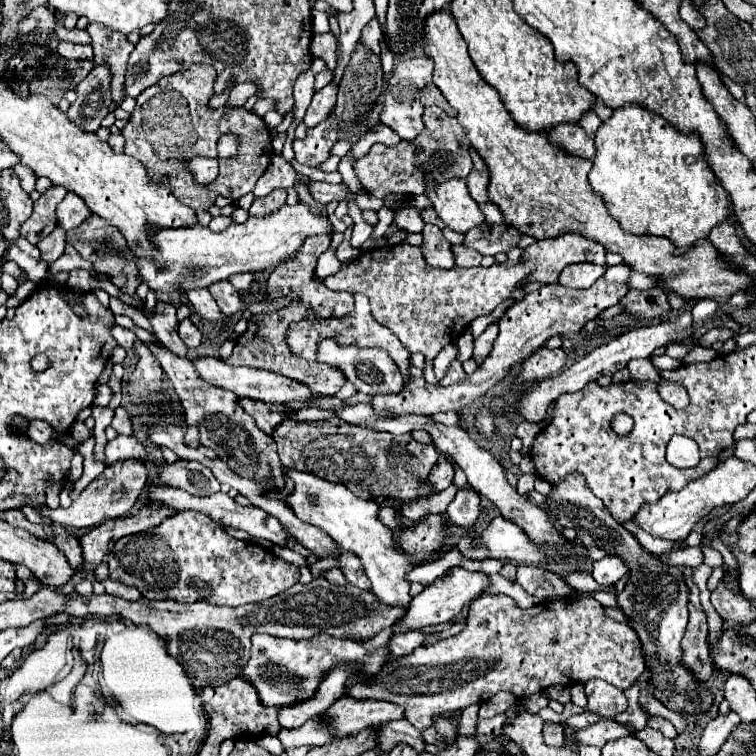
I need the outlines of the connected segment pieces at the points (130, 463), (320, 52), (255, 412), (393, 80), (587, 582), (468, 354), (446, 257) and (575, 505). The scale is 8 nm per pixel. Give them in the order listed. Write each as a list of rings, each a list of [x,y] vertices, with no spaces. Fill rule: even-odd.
[[[125,459],[121,463],[113,463],[113,465],[105,467],[105,471],[71,503],[69,509],[63,509],[63,507],[59,507],[59,509],[41,507],[41,509],[37,509],[37,513],[43,515],[43,517],[49,517],[53,523],[59,523],[63,527],[75,527],[75,529],[97,527],[103,521],[123,517],[139,501],[143,489],[147,487],[147,479],[149,479],[149,473],[147,473],[145,463],[141,463],[141,459]],[[115,491],[125,491],[129,495],[113,499]]]
[[[325,33],[325,35],[313,35],[311,39],[311,53],[313,57],[319,57],[325,61],[327,69],[335,69],[337,65],[337,55],[335,55],[335,37],[333,33]]]
[[[241,397],[239,403],[241,403],[243,411],[249,413],[255,419],[257,427],[261,427],[263,431],[267,431],[269,435],[273,435],[273,427],[277,427],[277,423],[289,419],[295,413],[295,409],[289,409],[285,405],[257,403],[255,399],[245,399],[245,397]]]
[[[415,57],[415,59],[407,59],[397,63],[397,67],[391,71],[389,83],[383,91],[383,111],[379,115],[381,123],[389,125],[401,139],[415,139],[423,129],[423,105],[419,101],[419,93],[421,87],[431,83],[431,75],[433,75],[433,61],[429,57]]]
[[[567,573],[563,575],[563,581],[573,587],[575,591],[605,591],[609,593],[611,587],[599,587],[599,583],[595,579],[591,579],[591,575],[587,577],[587,573]]]
[[[467,329],[467,331],[457,339],[457,345],[459,345],[459,355],[457,355],[457,359],[459,359],[461,363],[473,357],[473,335],[471,335],[471,329]]]
[[[427,223],[421,235],[423,235],[421,253],[425,255],[425,261],[431,267],[437,267],[437,269],[455,267],[455,255],[451,251],[451,243],[443,237],[443,231],[437,225]]]
[[[569,473],[559,483],[551,483],[553,491],[547,497],[545,509],[547,513],[559,521],[563,527],[575,529],[581,545],[585,547],[601,547],[607,549],[611,555],[619,555],[625,559],[629,569],[633,571],[625,589],[617,595],[617,603],[627,617],[629,627],[635,629],[641,641],[641,651],[645,665],[649,669],[649,683],[655,689],[655,699],[659,699],[667,709],[683,715],[699,715],[709,713],[713,705],[713,693],[705,683],[697,683],[685,667],[681,667],[681,639],[683,629],[687,627],[687,599],[689,589],[683,583],[683,577],[677,569],[663,565],[651,553],[647,553],[639,541],[629,533],[623,525],[619,525],[601,499],[597,499],[583,475]]]

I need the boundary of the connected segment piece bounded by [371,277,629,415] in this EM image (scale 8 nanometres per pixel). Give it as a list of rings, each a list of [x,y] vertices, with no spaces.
[[[599,277],[589,289],[543,285],[541,289],[529,293],[521,303],[513,305],[505,313],[505,319],[499,321],[501,323],[499,337],[495,339],[491,353],[483,359],[483,363],[473,375],[467,375],[463,381],[449,387],[429,385],[423,377],[411,377],[409,383],[405,383],[405,387],[401,389],[401,395],[375,395],[371,403],[377,413],[385,413],[385,411],[419,413],[419,415],[435,415],[439,411],[459,413],[465,407],[469,407],[475,399],[485,395],[493,385],[503,381],[509,375],[509,371],[515,367],[515,363],[527,359],[531,353],[543,347],[549,337],[579,333],[587,321],[595,319],[603,309],[617,305],[627,293],[629,293],[629,287],[625,283],[609,283],[605,281],[605,277]]]

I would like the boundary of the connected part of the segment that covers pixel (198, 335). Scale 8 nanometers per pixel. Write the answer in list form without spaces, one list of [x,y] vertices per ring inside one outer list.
[[[185,319],[185,321],[179,323],[178,334],[189,349],[199,347],[201,341],[203,341],[203,333],[191,323],[191,319]]]

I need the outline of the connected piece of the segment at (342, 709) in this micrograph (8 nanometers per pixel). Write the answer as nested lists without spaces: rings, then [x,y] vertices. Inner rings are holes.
[[[343,695],[341,699],[337,699],[327,711],[323,711],[321,715],[311,717],[305,725],[297,727],[297,729],[281,729],[277,733],[277,737],[283,743],[283,749],[291,749],[291,747],[321,747],[321,745],[329,745],[335,739],[343,739],[351,733],[359,733],[361,729],[369,727],[369,725],[383,725],[389,723],[393,719],[403,719],[403,709],[397,707],[395,703],[387,703],[387,701],[373,701],[373,699],[353,699]]]

